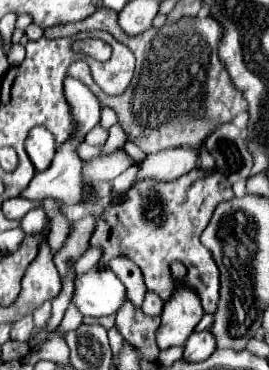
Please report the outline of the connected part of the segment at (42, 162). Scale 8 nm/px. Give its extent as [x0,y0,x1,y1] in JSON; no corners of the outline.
[26,126,54,172]

